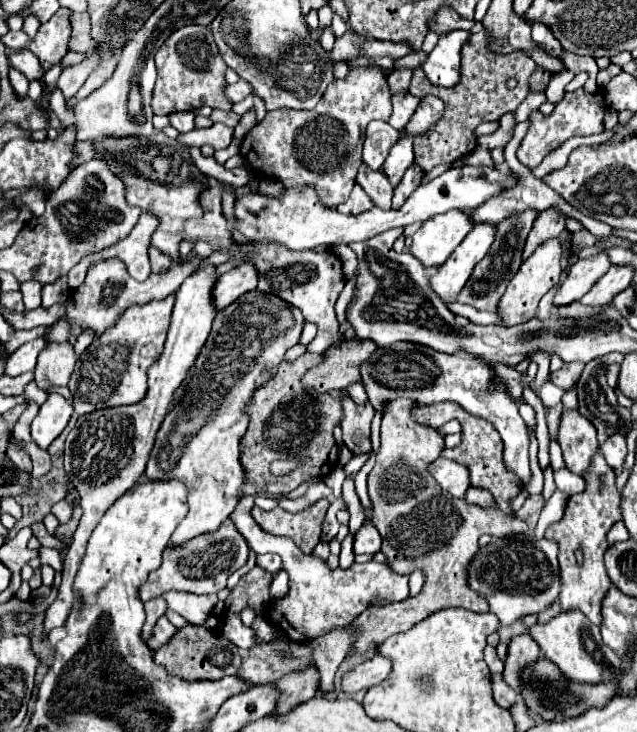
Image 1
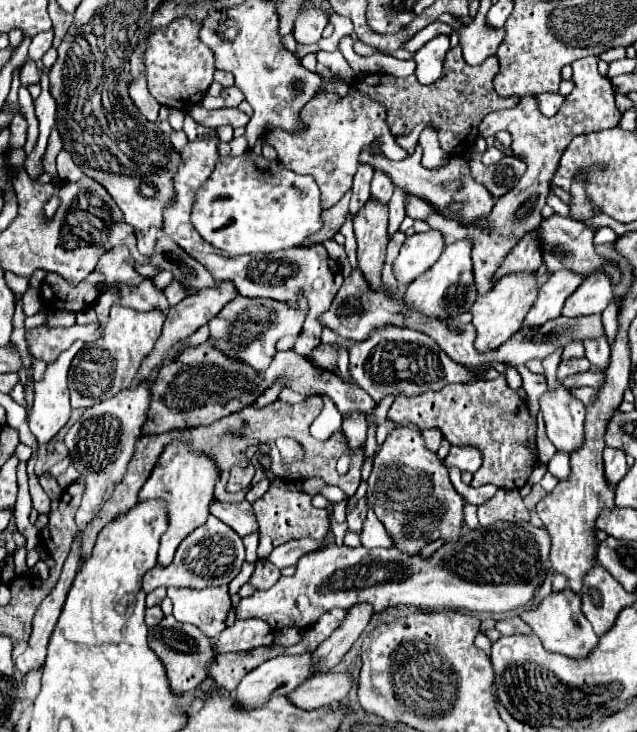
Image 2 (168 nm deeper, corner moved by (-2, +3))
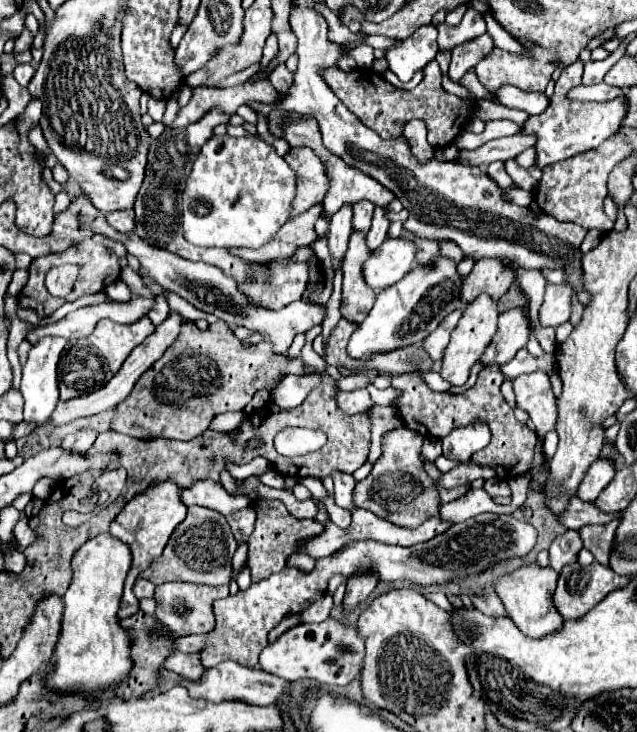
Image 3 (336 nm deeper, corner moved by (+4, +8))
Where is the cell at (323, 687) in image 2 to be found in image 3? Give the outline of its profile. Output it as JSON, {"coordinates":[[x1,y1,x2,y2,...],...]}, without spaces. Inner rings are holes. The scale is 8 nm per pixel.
{"coordinates":[[224,661,224,663,218,663,216,667,206,669,206,673,202,673,202,677,198,681,182,679,180,685,186,687,190,697,198,697,204,701,218,703,218,701,234,699,234,701,246,701,248,705,272,705,276,701,276,697,284,693,286,681,282,681,282,679,278,679,266,671,248,669,248,667,242,667,234,661]]}

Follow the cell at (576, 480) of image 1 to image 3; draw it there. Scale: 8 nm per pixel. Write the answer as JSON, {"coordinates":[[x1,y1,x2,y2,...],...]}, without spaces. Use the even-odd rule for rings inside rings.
{"coordinates":[[550,431,550,433,544,437,544,455,546,455,546,459,554,457,556,445,558,445,558,435,556,435,554,431]]}

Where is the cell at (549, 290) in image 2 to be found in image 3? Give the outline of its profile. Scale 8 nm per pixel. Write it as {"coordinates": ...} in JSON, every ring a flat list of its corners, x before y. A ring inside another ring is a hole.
{"coordinates":[[510,309,498,317,498,333,478,359,484,367,508,363,528,341,528,319,524,309]]}

